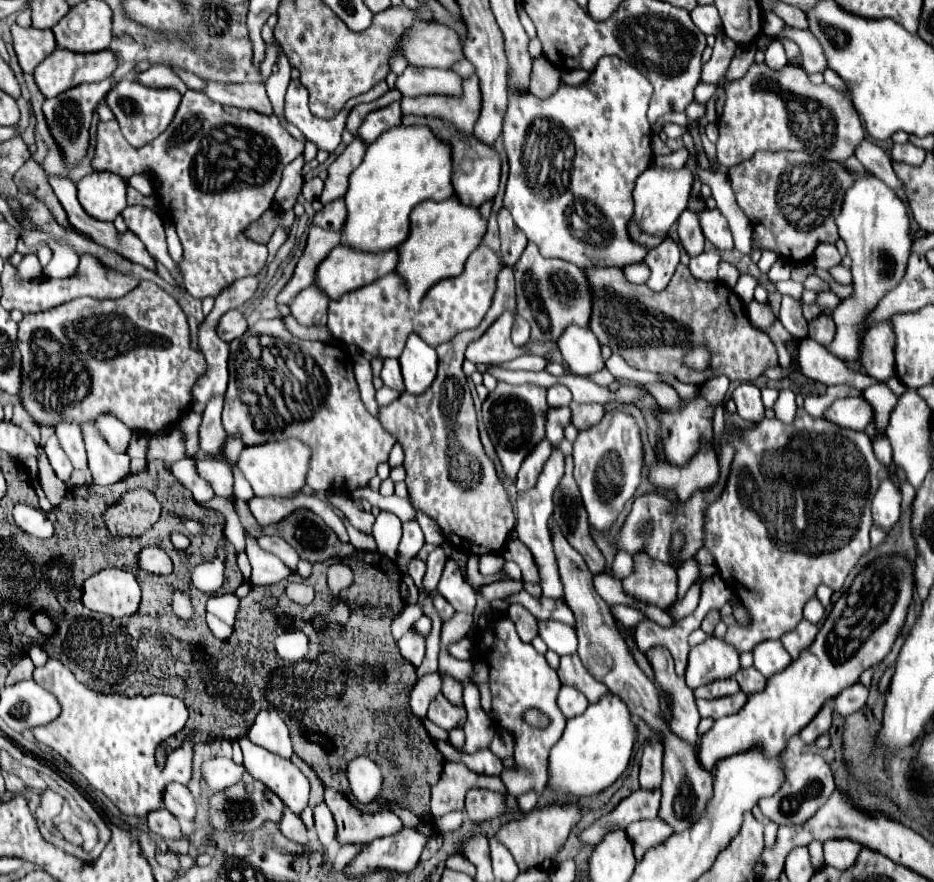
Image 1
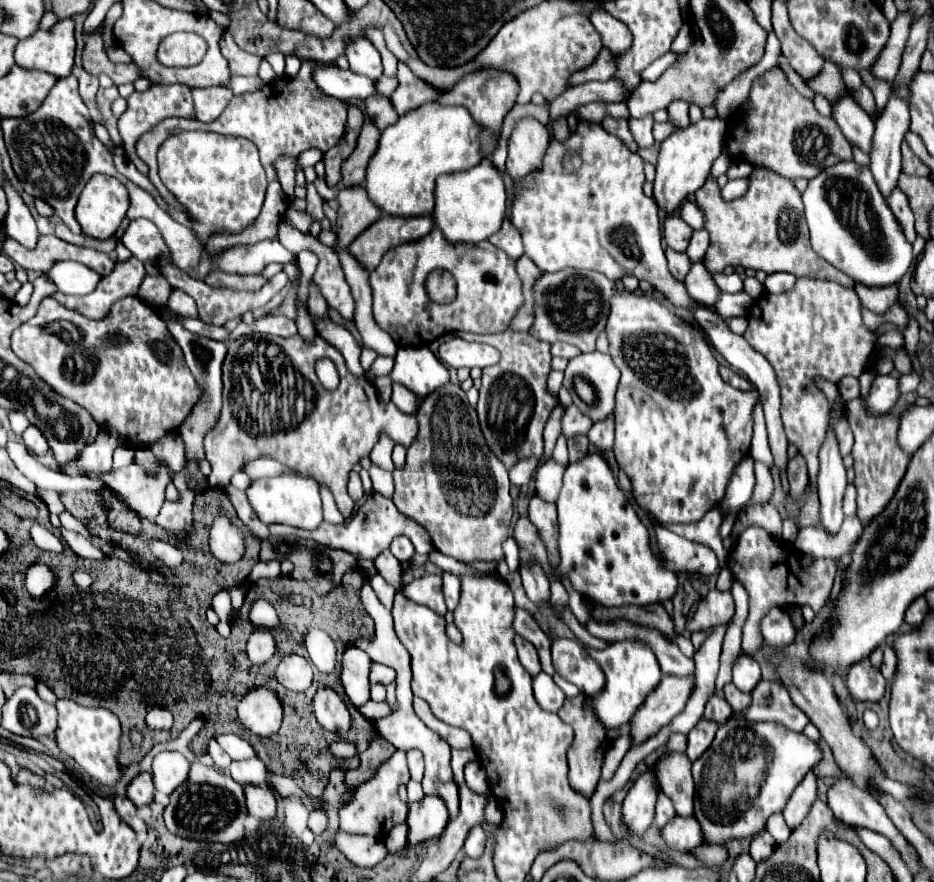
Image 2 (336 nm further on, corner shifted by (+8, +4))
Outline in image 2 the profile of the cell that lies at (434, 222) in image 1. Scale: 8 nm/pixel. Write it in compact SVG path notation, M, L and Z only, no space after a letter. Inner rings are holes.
M483 159L477 167L461 171L457 175L441 175L435 187L435 227L449 239L449 243L479 243L499 231L505 219L507 191L501 175L493 167L491 159Z

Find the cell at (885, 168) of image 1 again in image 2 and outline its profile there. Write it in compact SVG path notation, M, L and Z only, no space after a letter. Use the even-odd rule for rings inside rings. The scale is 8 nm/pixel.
M893 189L893 195L889 195L889 207L891 211L895 213L895 217L899 219L899 223L903 225L903 231L905 231L905 237L907 241L915 241L917 233L915 233L915 219L913 219L913 211L909 207L909 199L907 195L901 191L901 189Z

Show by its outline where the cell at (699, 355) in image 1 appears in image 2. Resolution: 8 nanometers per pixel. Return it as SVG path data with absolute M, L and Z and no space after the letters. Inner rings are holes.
M617 291L613 295L609 321L607 321L607 339L609 339L609 355L621 371L621 381L619 381L619 389L617 389L617 405L615 405L615 445L613 445L613 453L615 453L615 459L617 459L619 467L629 475L629 479L633 483L633 495L635 495L637 503L645 511L651 511L657 519L661 519L661 523L693 523L693 521L699 521L709 509L719 505L719 501L723 499L725 487L729 483L733 467L743 457L749 455L749 445L751 445L751 435L753 435L751 411L753 411L753 405L759 399L757 389L739 391L739 389L731 387L729 383L725 383L719 377L717 359L715 359L711 347L705 343L705 339L699 335L699 331L695 327L687 325L687 323L681 323L681 319L675 313L671 313L665 305L661 305L659 301L655 301L647 295L637 297L631 291L621 291L621 293Z

